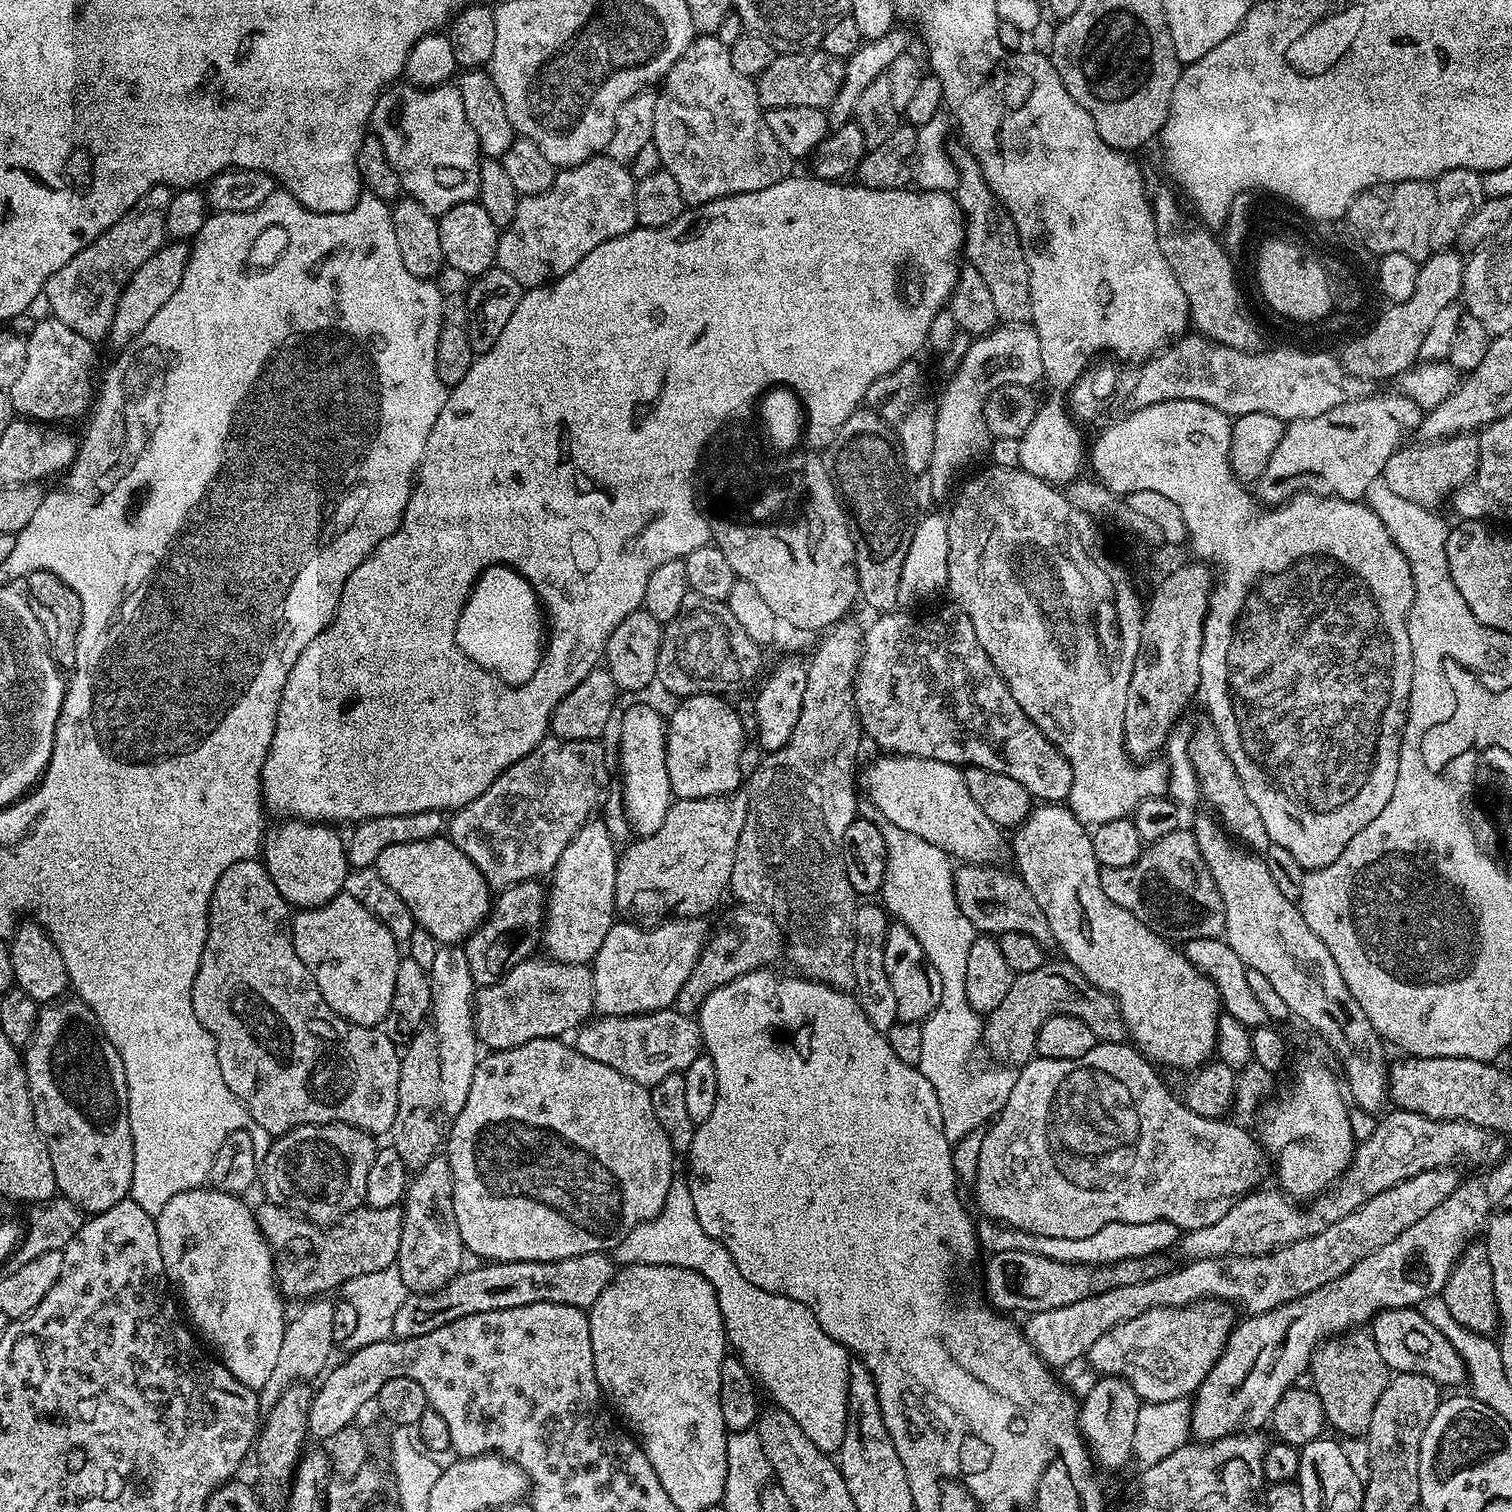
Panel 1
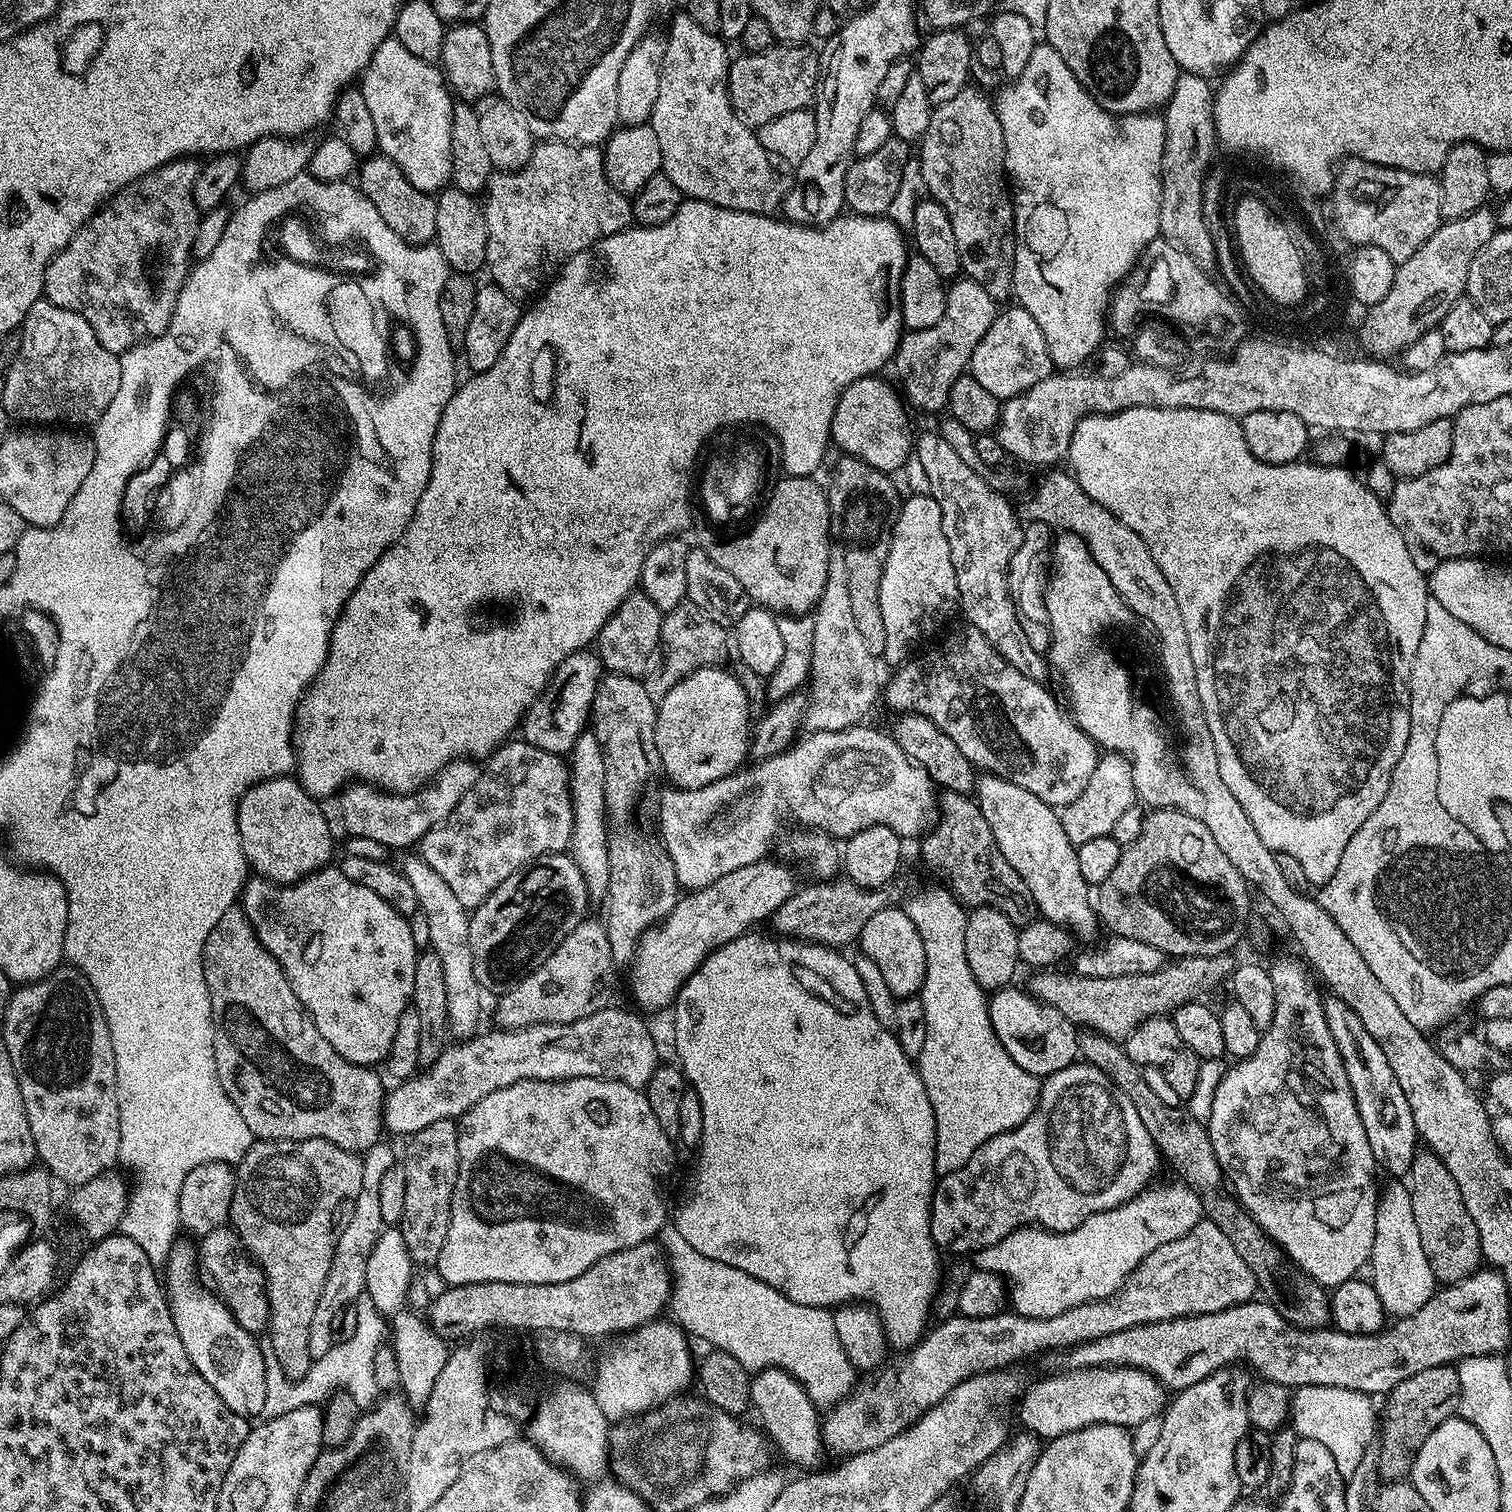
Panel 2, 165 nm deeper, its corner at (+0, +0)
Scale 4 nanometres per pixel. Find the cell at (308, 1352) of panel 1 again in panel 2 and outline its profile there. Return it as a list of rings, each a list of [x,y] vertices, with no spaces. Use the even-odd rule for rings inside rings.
[[[381,1142],[363,1153],[362,1188],[354,1196],[356,1205],[352,1208],[352,1217],[339,1229],[336,1237],[336,1249],[332,1255],[330,1274],[326,1278],[326,1286],[318,1298],[318,1306],[314,1310],[314,1318],[310,1318],[310,1354],[314,1357],[328,1356],[334,1348],[334,1321],[365,1291],[368,1278],[368,1259],[374,1250],[376,1240],[385,1227],[380,1209],[378,1186],[382,1182],[382,1174],[397,1163],[398,1156],[392,1153],[387,1142]]]

